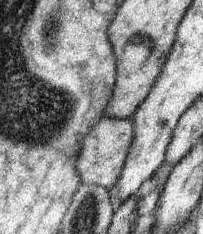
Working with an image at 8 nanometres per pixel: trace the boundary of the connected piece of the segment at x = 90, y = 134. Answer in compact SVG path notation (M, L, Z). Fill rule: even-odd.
M106 116L100 118L99 122L89 129L80 143L79 159L76 162L80 180L85 185L96 185L107 191L115 186L130 151L134 130L135 125L130 118L111 119Z

